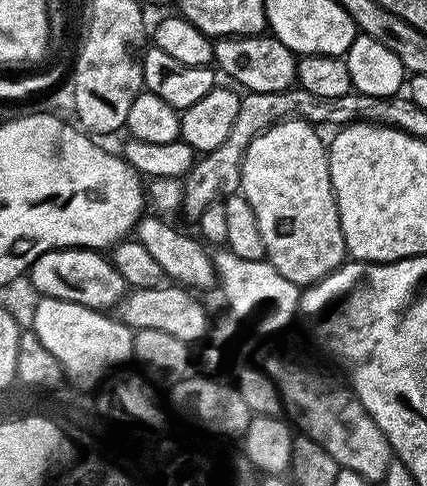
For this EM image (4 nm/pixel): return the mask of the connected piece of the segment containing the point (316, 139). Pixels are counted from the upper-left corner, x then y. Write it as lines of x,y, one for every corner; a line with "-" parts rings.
287,118
284,122
274,122
267,127
259,136
251,140
247,152
241,161
241,189
239,193
245,197
247,204
251,204
251,212
255,212
255,221
259,224
259,236
263,236
263,248
265,249
265,258
286,278
291,280
291,284
300,286
314,286
319,280
323,280
331,272
335,272
347,258
343,232
339,224
339,212
337,211
337,201
333,195
333,185
331,184
331,172
329,171
329,152
326,143
321,143
321,138
317,135
318,127
311,122
305,122
302,118

